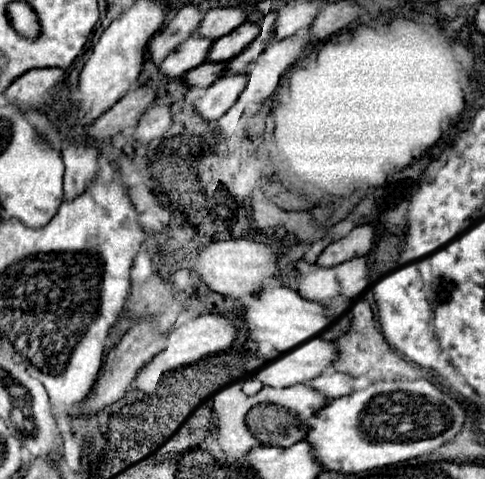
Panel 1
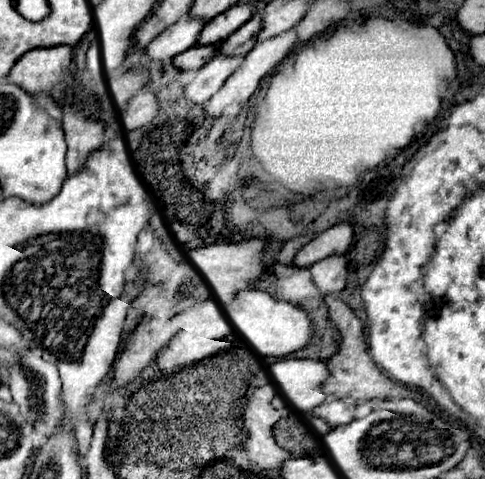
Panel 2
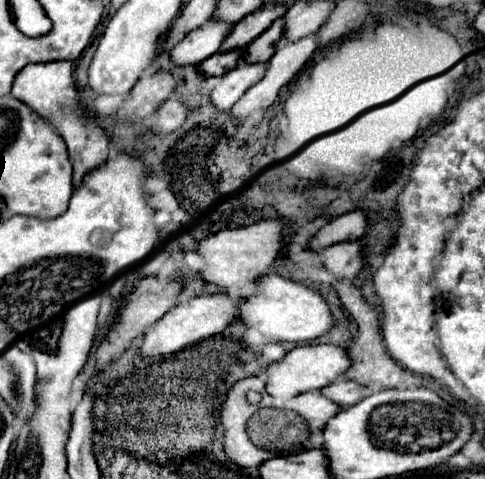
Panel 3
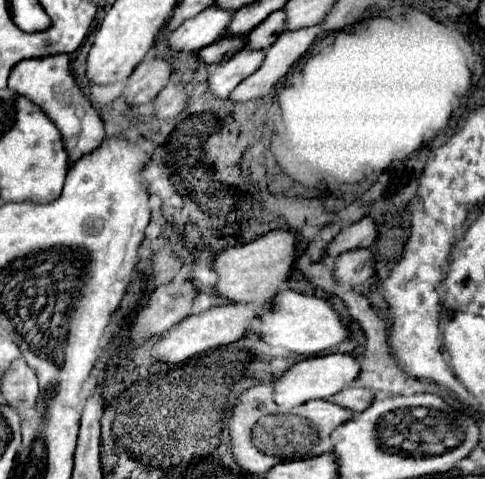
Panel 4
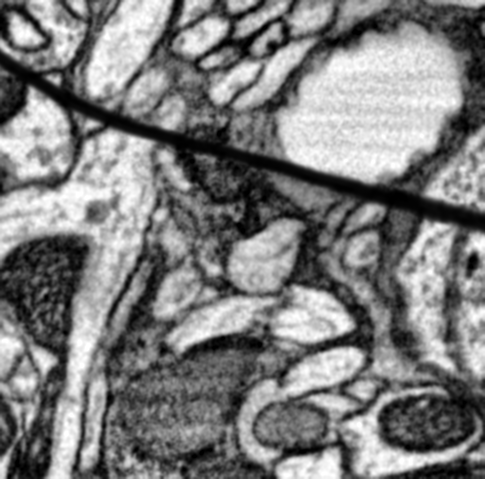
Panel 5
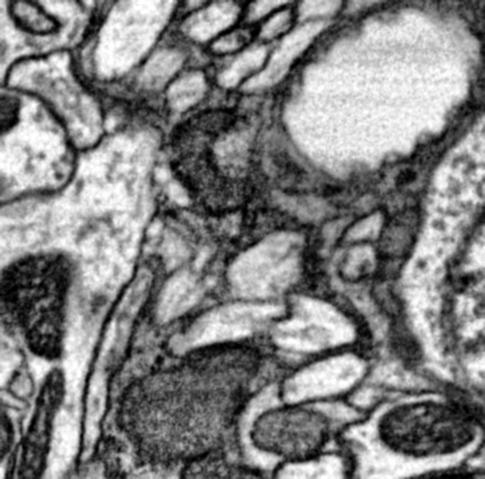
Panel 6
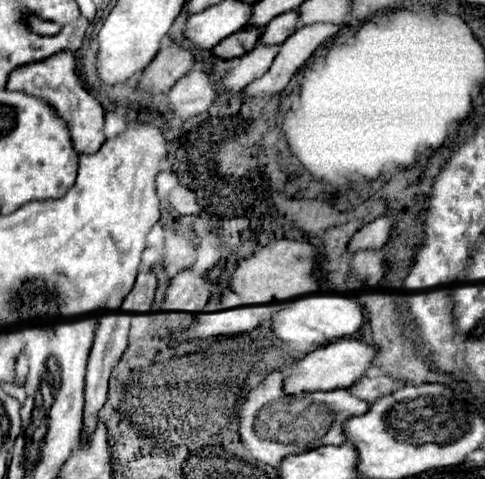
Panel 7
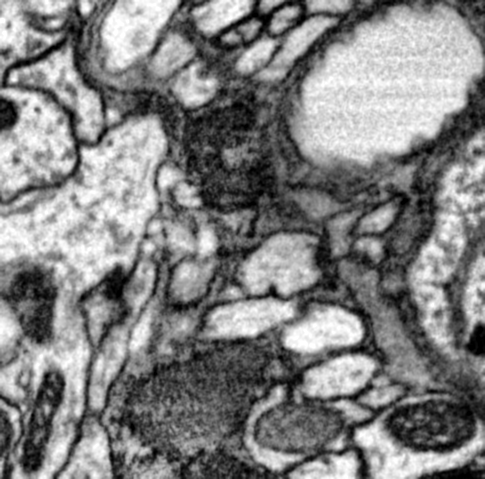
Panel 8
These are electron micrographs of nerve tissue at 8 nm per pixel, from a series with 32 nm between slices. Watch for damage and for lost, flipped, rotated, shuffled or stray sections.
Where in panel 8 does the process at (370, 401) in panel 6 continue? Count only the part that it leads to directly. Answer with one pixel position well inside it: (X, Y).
(376, 398)

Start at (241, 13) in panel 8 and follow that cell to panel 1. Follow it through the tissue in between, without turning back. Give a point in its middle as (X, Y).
(195, 51)

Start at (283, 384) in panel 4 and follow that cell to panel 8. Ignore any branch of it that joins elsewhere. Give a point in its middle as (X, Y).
(344, 376)

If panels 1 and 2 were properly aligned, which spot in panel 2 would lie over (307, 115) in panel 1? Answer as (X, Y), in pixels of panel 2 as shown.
(284, 117)

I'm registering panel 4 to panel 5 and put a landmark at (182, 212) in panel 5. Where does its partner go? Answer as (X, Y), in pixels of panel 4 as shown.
(177, 226)

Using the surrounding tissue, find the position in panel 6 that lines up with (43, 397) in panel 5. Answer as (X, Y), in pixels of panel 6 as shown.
(40, 404)

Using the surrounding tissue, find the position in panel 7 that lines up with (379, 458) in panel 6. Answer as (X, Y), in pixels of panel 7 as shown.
(378, 452)

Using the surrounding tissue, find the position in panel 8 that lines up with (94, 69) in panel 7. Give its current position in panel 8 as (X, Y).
(93, 64)

